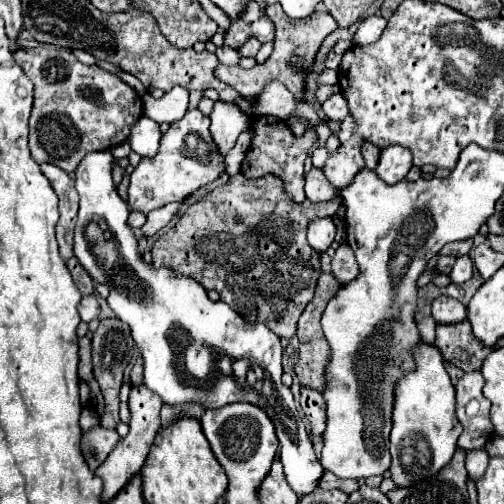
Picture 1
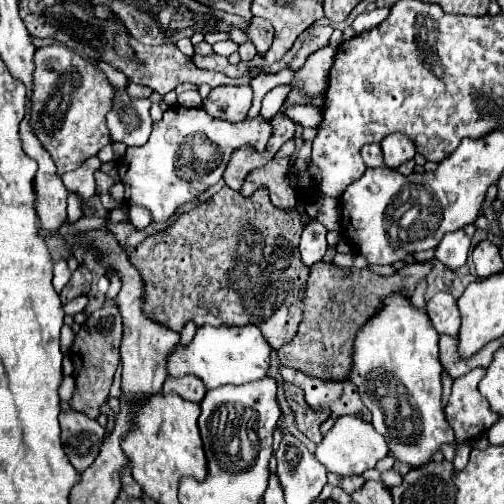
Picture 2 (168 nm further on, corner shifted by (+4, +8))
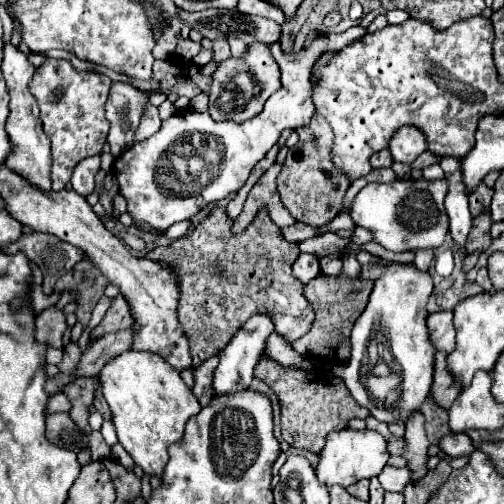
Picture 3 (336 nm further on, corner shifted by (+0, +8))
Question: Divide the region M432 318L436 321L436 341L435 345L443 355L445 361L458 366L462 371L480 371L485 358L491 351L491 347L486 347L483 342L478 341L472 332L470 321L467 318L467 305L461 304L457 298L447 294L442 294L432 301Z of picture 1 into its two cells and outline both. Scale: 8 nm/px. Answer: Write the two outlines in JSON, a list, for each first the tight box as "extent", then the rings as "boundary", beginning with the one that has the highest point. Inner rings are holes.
[{"extent":[431,294,467,324],"boundary":[[[447,294],[435,298],[431,310],[432,318],[437,324],[454,324],[467,318],[467,305]]]},{"extent":[435,318,492,373],"boundary":[[[468,318],[454,324],[436,324],[435,331],[435,345],[445,361],[458,366],[464,373],[481,370],[492,348],[478,341]]]}]

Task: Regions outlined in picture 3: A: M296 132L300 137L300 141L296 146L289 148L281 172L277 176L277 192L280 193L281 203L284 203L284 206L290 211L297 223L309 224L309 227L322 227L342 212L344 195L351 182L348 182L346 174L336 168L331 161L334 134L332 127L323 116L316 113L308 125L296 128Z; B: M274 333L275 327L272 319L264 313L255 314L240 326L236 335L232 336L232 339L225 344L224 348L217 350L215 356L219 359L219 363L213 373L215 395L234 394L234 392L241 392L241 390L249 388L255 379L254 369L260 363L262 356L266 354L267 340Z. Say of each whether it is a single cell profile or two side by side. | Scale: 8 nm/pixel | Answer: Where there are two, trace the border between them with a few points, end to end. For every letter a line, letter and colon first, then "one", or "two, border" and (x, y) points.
A: one
B: one

